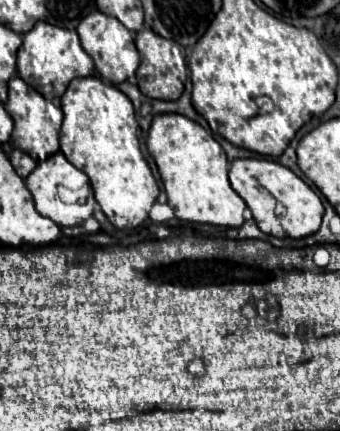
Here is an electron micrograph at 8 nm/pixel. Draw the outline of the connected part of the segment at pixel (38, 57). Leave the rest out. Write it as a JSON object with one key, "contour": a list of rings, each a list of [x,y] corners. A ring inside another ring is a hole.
{"contour":[[[40,22],[36,24],[36,28],[32,28],[32,32],[24,34],[22,48],[18,50],[18,74],[20,68],[22,68],[22,80],[32,88],[36,88],[36,92],[40,92],[46,100],[62,96],[70,80],[94,74],[94,62],[82,50],[78,34],[74,30],[52,26],[48,22]]]}

